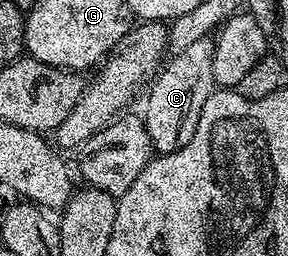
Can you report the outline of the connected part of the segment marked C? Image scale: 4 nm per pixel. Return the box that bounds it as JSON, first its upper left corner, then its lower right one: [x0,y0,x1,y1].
[142,36,214,154]

